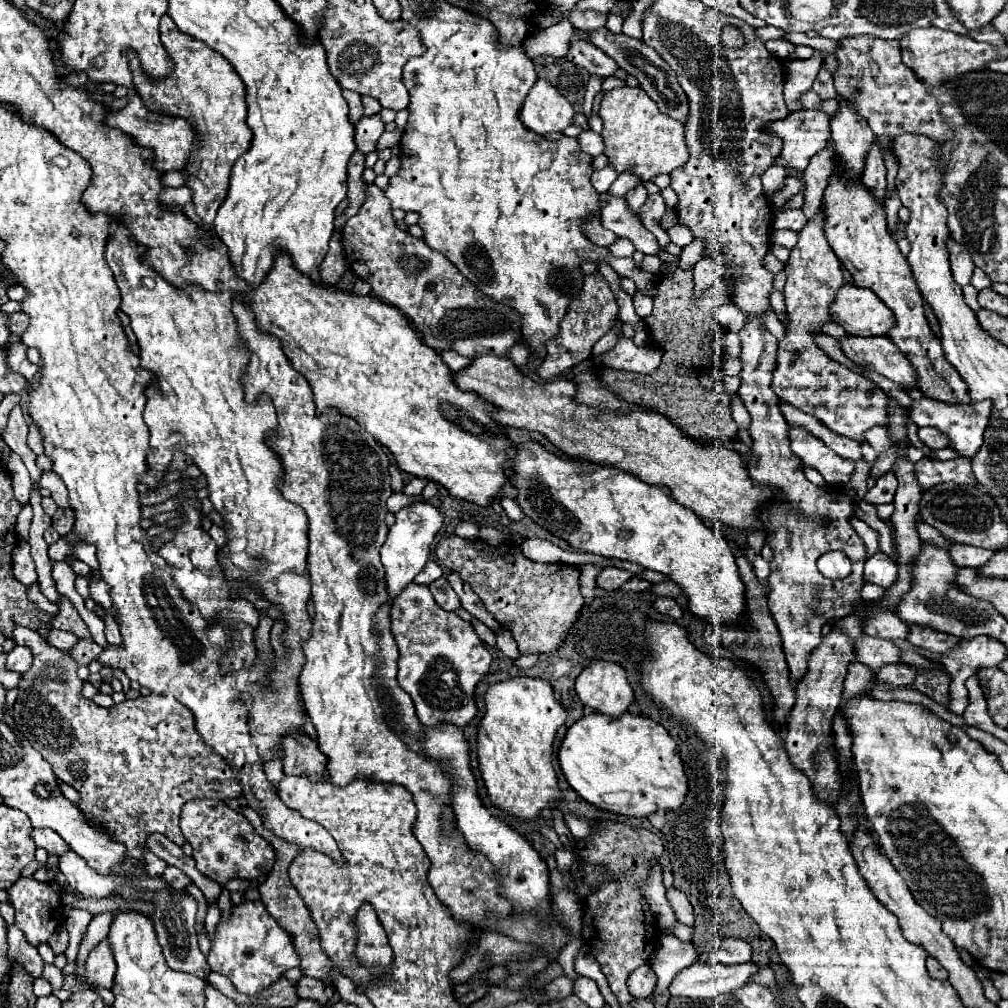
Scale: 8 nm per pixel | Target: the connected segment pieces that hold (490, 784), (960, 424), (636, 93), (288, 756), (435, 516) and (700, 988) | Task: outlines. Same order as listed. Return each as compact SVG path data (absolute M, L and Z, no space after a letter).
M513 678L489 686L485 716L477 736L481 778L495 808L517 820L535 820L545 808L559 802L561 788L553 768L553 742L567 710L555 700L553 688L537 678Z
M921 398L921 400L913 400L909 414L917 426L933 426L933 428L941 430L951 440L949 446L953 450L957 450L959 456L965 456L971 460L983 444L983 432L987 428L989 410L991 410L989 402L977 402L977 404L967 404L967 406L949 406L943 402L933 402L929 398Z
M617 88L605 92L599 116L603 120L603 154L609 158L609 166L619 174L629 170L641 180L651 180L657 174L669 174L689 158L685 146L685 128L667 114L657 110L657 104L641 88Z
M289 738L285 742L283 758L285 776L307 776L313 782L325 778L325 756L321 756L319 746L311 738Z
M413 502L395 514L395 524L389 528L387 540L381 546L381 562L385 566L387 590L389 590L391 600L399 594L401 588L413 582L413 578L427 564L429 554L431 554L431 544L435 536L439 534L441 526L443 526L443 514L429 502Z
M697 962L675 976L675 980L671 982L671 996L715 998L747 984L757 972L759 968L753 962L737 966Z

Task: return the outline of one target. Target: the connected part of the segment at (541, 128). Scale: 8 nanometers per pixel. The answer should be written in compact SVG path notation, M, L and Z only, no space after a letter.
M537 78L519 110L519 120L537 134L561 132L573 120L573 106L543 78Z

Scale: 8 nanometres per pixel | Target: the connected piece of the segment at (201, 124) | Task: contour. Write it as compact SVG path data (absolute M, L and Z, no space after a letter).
M167 14L160 20L160 39L171 60L175 62L175 70L169 78L151 82L151 78L145 78L141 74L137 58L129 58L135 90L149 110L165 116L185 118L195 130L199 130L195 132L197 152L191 154L183 172L187 174L185 186L193 190L195 212L211 228L213 218L227 196L233 164L251 148L253 134L247 126L245 86L235 68L221 54L211 50L205 42L183 34Z

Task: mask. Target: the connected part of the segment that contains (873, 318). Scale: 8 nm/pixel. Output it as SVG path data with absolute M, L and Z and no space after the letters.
M843 284L829 306L831 320L857 336L887 336L893 328L889 308L865 288Z

